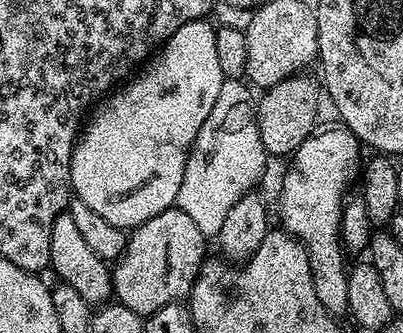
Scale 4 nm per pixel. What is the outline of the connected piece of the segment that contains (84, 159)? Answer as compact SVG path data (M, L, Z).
M206 18L184 22L184 26L177 28L166 39L165 44L155 51L154 55L146 61L144 67L137 75L127 79L117 90L111 91L89 113L88 119L81 129L80 135L74 145L74 153L72 154L72 162L70 163L70 187L73 195L84 202L84 206L89 206L91 210L96 210L96 214L100 214L100 218L105 218L108 222L112 222L112 226L123 230L139 228L141 224L148 222L148 218L156 218L156 214L173 208L178 203L180 182L184 182L184 166L186 165L186 159L190 156L190 147L194 145L196 134L200 134L200 130L204 126L204 118L208 118L208 114L212 114L212 106L216 106L216 98L220 98L220 86L224 79L220 70L220 58L216 55L216 28L215 25L210 25L210 22Z

